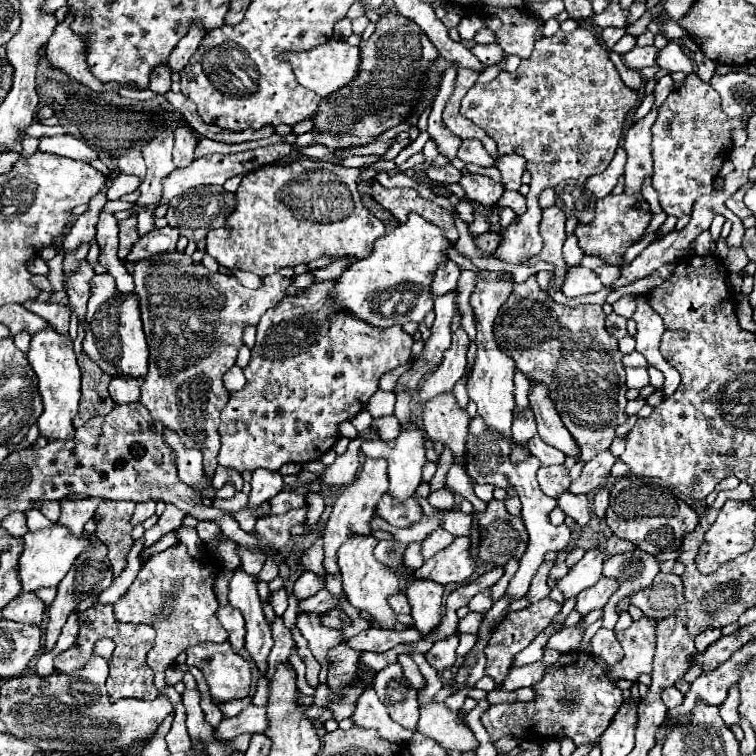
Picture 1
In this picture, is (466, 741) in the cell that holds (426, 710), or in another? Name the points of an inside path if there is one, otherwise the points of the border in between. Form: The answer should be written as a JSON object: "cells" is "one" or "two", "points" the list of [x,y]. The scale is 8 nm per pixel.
{"cells":"one","points":[[443,726]]}

